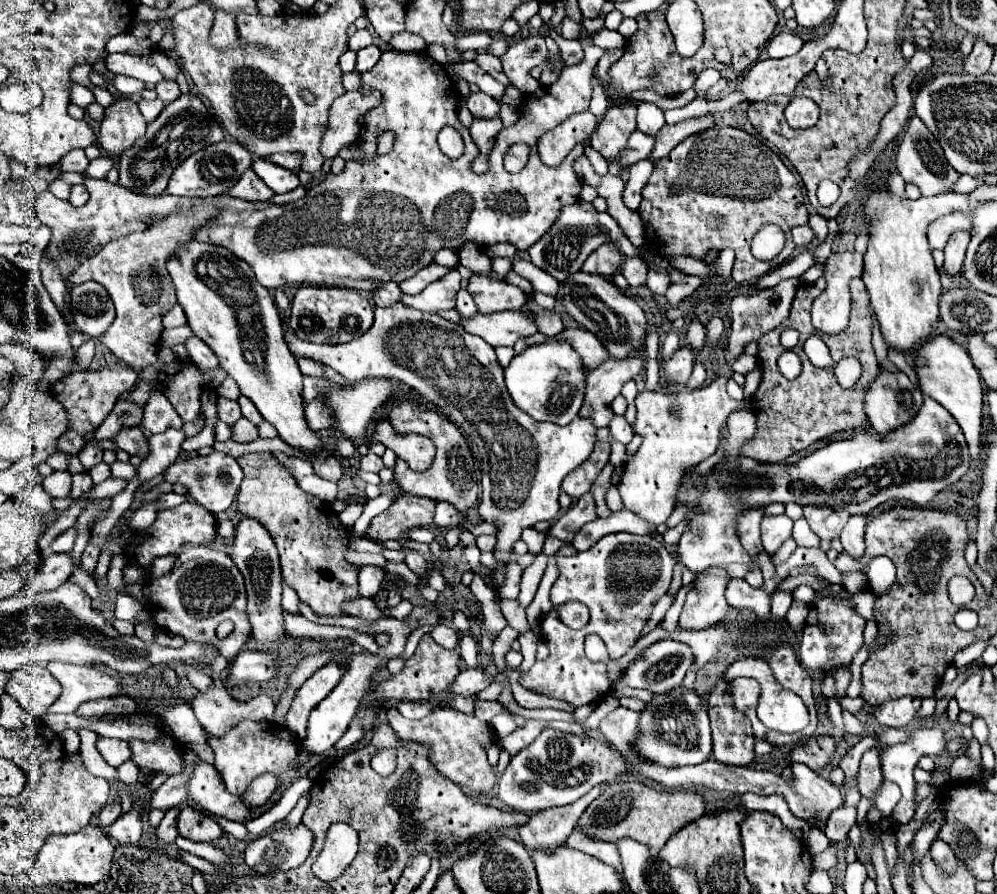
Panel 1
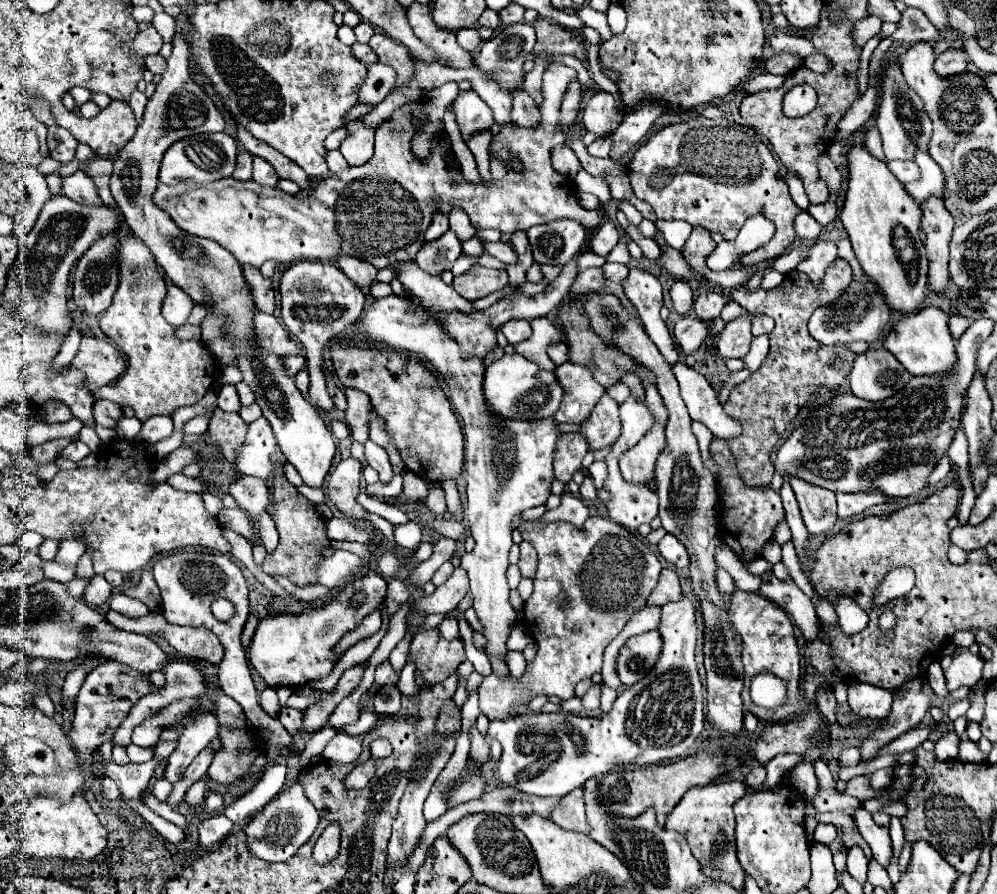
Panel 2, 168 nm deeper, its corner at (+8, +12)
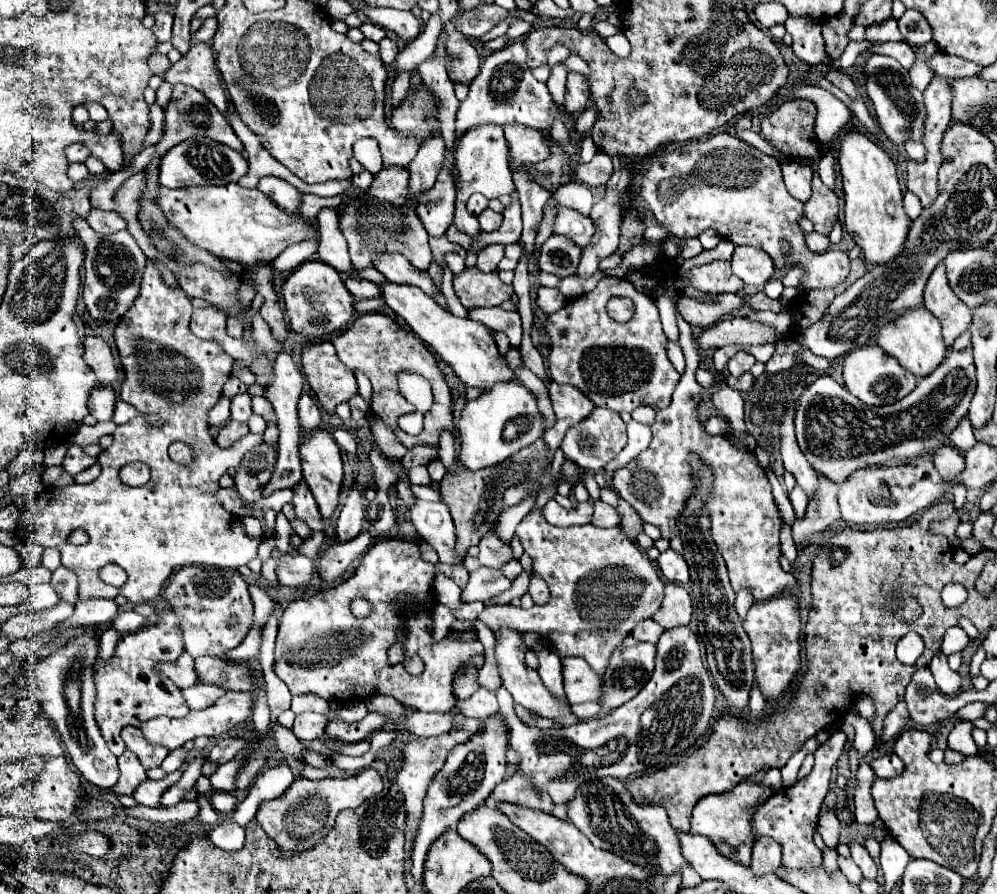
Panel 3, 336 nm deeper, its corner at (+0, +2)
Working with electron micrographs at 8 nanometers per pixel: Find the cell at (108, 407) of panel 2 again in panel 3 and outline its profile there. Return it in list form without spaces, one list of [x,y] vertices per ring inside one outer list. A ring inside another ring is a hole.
[[[98,386],[88,400],[88,408],[90,414],[98,420],[98,422],[108,422],[114,416],[114,406],[116,406],[116,394],[110,386]]]

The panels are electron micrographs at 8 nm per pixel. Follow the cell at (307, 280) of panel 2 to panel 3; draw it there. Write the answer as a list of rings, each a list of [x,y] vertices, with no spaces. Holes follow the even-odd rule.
[[[312,260],[300,264],[284,282],[282,294],[284,294],[286,314],[290,318],[290,328],[296,334],[306,336],[308,340],[326,340],[330,336],[338,336],[354,322],[356,316],[354,298],[346,290],[340,274],[324,262]]]

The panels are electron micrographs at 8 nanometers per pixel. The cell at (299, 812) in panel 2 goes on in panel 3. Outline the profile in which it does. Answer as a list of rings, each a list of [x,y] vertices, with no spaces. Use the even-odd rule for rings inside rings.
[[[364,770],[358,776],[342,778],[342,780],[294,780],[294,784],[276,800],[268,800],[260,806],[256,820],[262,826],[262,830],[272,838],[282,854],[282,858],[294,858],[302,852],[312,850],[318,842],[324,840],[324,836],[330,832],[330,818],[334,826],[334,818],[344,808],[356,808],[358,804],[366,802],[368,798],[380,794],[384,788],[382,776],[376,770]]]

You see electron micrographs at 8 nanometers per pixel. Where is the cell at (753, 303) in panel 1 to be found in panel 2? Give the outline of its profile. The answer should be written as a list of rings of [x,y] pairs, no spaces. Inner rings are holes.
[[[746,316],[736,318],[726,324],[722,334],[718,336],[718,352],[730,360],[730,358],[744,358],[750,350],[752,334],[750,334],[750,320]]]

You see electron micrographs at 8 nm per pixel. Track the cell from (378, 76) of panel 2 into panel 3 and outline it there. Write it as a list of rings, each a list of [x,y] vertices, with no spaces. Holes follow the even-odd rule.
[[[434,12],[428,20],[428,24],[424,26],[422,34],[408,44],[402,52],[398,52],[396,56],[396,74],[398,72],[406,72],[406,70],[416,70],[418,64],[422,64],[426,58],[430,58],[434,54],[438,36],[442,30],[442,20],[440,20],[440,12]]]

